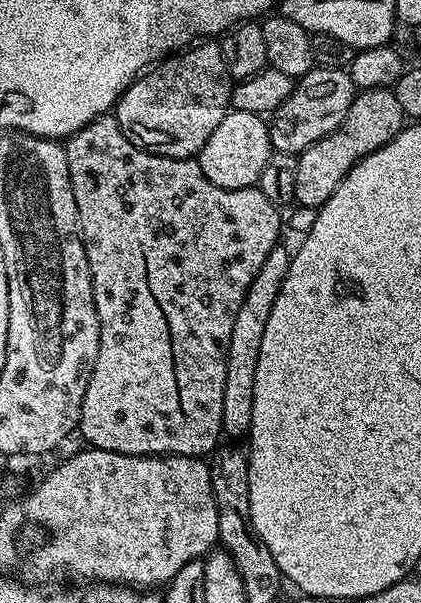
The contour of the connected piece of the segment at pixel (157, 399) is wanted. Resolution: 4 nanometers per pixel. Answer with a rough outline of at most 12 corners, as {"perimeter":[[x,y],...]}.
{"perimeter":[[96,117],[64,146],[101,324],[86,446],[204,458],[281,240]]}

